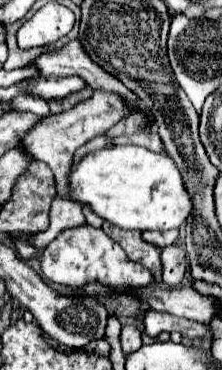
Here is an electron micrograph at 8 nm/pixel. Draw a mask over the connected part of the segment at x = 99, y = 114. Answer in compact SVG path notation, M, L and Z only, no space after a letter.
M95 89L89 99L77 103L69 111L63 111L61 115L49 115L45 121L41 121L41 125L37 125L37 129L31 129L25 135L25 141L21 143L21 147L27 149L35 159L45 161L51 167L51 171L55 175L55 181L57 181L57 195L63 197L63 199L71 199L69 171L71 171L73 153L81 145L91 141L93 137L97 137L97 135L109 131L111 127L115 127L121 119L125 119L129 115L129 111L131 109L125 105L125 97L121 97L119 93Z

